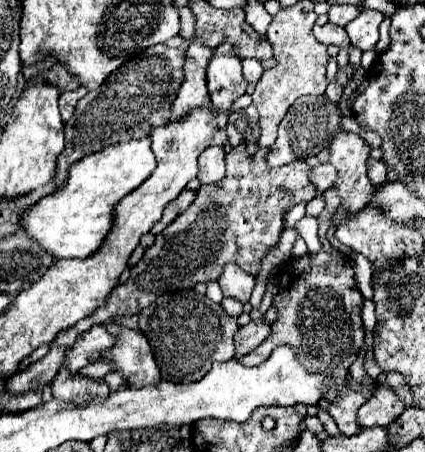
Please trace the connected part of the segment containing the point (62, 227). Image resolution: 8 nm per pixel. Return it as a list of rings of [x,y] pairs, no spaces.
[[[149,137],[105,147],[69,167],[69,177],[61,189],[45,195],[33,207],[21,211],[19,229],[55,257],[89,257],[103,243],[111,225],[113,205],[139,187],[155,167]]]

